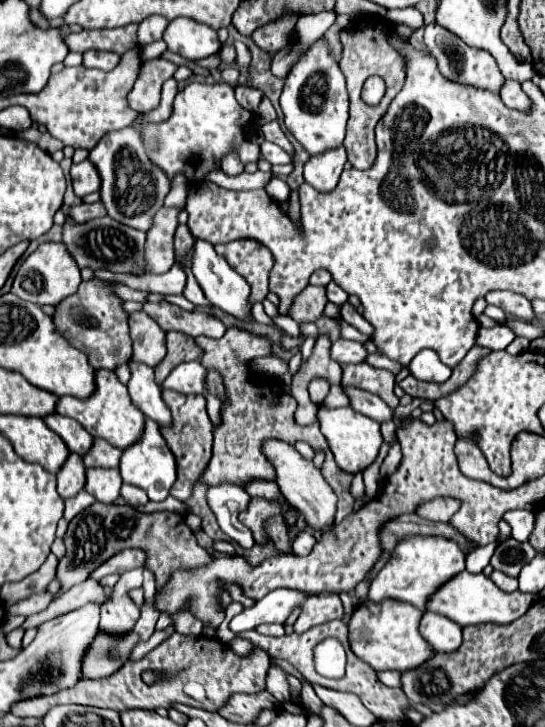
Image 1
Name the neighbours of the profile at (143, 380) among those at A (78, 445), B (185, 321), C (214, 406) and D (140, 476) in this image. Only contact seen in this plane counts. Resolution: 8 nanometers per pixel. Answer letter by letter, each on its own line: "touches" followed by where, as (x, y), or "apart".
A: apart
B: apart
C: apart
D: touches (154, 421)

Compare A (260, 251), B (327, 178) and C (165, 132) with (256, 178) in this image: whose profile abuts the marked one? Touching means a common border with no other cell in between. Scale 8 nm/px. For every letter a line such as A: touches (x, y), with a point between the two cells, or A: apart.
A: apart
B: apart
C: touches (211, 172)

